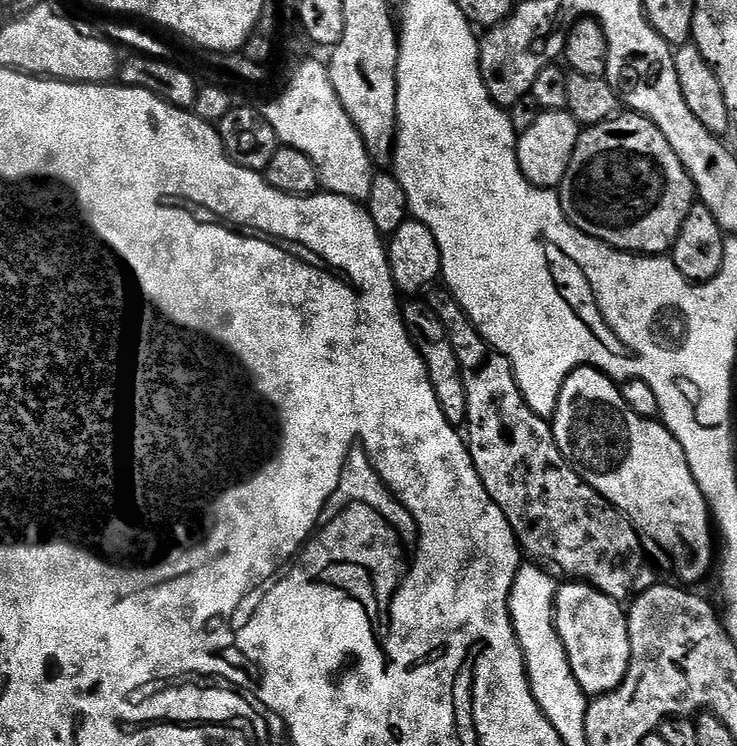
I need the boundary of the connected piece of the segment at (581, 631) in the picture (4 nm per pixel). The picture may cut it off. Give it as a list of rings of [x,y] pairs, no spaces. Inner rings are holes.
[[[570,580],[561,583],[556,591],[555,626],[559,637],[562,638],[567,657],[570,658],[574,676],[578,679],[578,684],[582,686],[584,693],[590,698],[595,698],[604,696],[621,685],[629,670],[630,640],[627,611],[619,601],[612,600],[584,581]]]

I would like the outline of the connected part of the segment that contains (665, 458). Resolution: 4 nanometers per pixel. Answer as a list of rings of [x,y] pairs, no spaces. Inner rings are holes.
[[[582,367],[575,368],[569,376],[564,380],[564,384],[560,388],[560,397],[556,403],[556,413],[552,415],[550,421],[552,426],[552,433],[556,439],[558,450],[567,458],[569,464],[579,472],[580,477],[583,478],[587,484],[594,490],[598,490],[598,494],[602,494],[610,501],[613,508],[616,508],[623,514],[633,528],[640,533],[641,537],[649,545],[653,544],[658,551],[664,555],[666,563],[672,567],[672,572],[677,576],[677,581],[683,582],[685,585],[692,586],[695,580],[700,580],[708,572],[708,567],[712,564],[712,536],[714,540],[714,521],[708,510],[708,503],[702,494],[702,490],[698,486],[698,482],[694,482],[694,474],[690,474],[690,462],[686,462],[686,454],[682,450],[682,446],[678,442],[678,438],[674,438],[674,434],[670,434],[670,430],[664,427],[659,419],[644,420],[638,414],[631,412],[626,406],[626,402],[620,393],[621,385],[612,377],[599,368]]]

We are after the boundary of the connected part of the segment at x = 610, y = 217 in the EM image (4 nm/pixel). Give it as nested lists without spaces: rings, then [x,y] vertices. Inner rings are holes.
[[[631,110],[621,111],[606,122],[587,125],[574,146],[574,158],[566,170],[566,178],[558,189],[562,210],[566,218],[582,234],[620,252],[634,252],[637,256],[662,256],[672,251],[672,243],[686,222],[693,204],[697,203],[696,188],[692,185],[690,174],[682,166],[678,154],[670,150],[670,142],[644,116]]]

